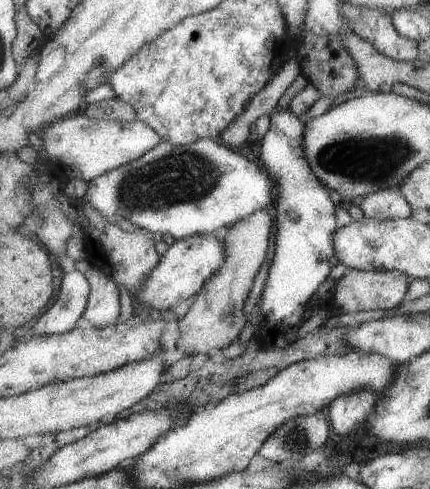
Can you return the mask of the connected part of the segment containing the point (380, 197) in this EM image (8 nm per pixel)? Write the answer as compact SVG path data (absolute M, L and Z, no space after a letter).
M396 188L366 196L360 208L367 217L378 221L410 219L414 214L412 204Z

